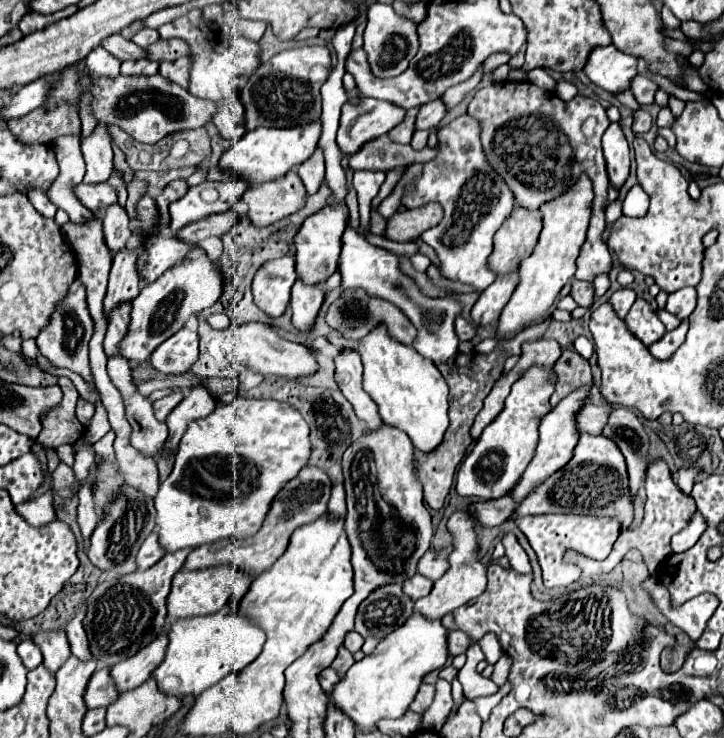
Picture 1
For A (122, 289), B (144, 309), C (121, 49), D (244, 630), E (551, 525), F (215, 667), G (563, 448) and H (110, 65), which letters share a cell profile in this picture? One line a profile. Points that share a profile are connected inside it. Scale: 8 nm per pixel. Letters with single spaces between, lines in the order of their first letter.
A
B
C
D F
E
G
H

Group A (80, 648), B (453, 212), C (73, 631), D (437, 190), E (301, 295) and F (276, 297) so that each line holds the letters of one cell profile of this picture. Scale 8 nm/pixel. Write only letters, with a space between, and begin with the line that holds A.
A C
B D
E
F

